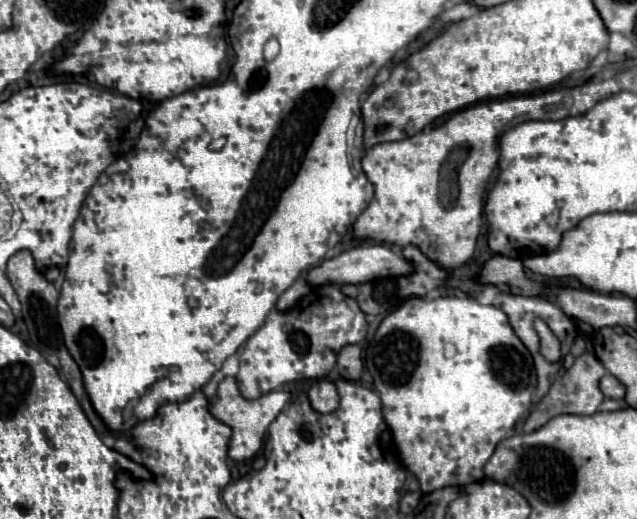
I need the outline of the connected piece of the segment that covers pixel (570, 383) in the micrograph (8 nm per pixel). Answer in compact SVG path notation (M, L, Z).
M593 353L579 355L575 359L575 363L565 371L565 375L551 385L549 393L541 401L541 407L543 409L535 409L533 413L529 413L529 417L525 419L525 425L523 425L523 433L531 433L531 431L543 427L555 415L563 415L563 413L571 413L571 415L593 415L597 411L597 407L605 399L605 395L599 389L599 379L603 375L605 375L605 369L603 369L603 365L599 363L599 359Z

